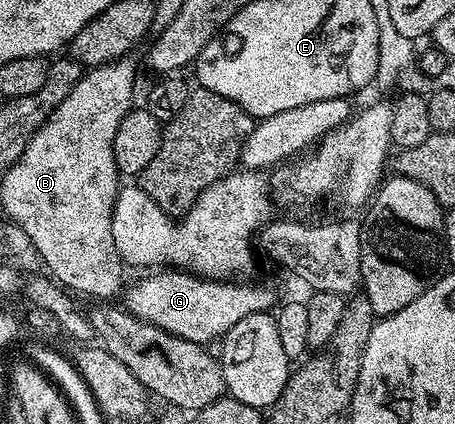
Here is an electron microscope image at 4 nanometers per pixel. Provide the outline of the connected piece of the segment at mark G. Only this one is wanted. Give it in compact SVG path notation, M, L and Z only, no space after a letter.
M163 269L148 275L151 275L148 279L139 279L131 288L126 288L126 310L185 341L206 345L214 339L222 339L241 317L270 312L276 306L274 293L263 283L254 287L251 283L239 283L243 281L205 279L182 269Z

